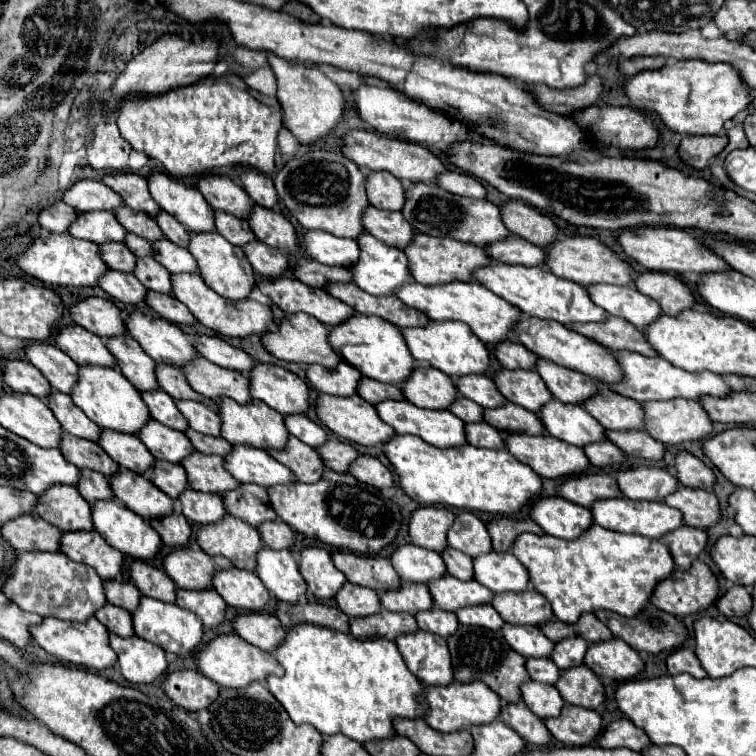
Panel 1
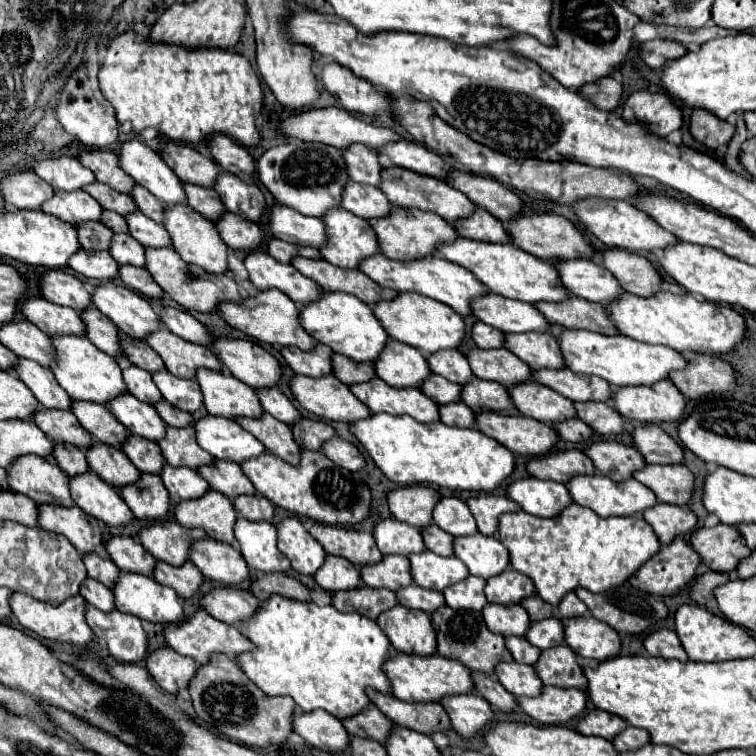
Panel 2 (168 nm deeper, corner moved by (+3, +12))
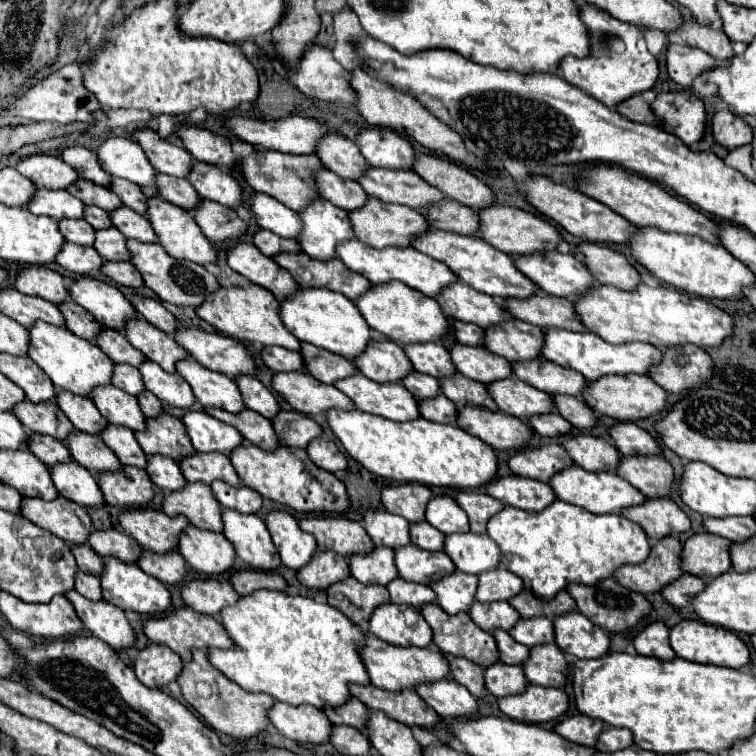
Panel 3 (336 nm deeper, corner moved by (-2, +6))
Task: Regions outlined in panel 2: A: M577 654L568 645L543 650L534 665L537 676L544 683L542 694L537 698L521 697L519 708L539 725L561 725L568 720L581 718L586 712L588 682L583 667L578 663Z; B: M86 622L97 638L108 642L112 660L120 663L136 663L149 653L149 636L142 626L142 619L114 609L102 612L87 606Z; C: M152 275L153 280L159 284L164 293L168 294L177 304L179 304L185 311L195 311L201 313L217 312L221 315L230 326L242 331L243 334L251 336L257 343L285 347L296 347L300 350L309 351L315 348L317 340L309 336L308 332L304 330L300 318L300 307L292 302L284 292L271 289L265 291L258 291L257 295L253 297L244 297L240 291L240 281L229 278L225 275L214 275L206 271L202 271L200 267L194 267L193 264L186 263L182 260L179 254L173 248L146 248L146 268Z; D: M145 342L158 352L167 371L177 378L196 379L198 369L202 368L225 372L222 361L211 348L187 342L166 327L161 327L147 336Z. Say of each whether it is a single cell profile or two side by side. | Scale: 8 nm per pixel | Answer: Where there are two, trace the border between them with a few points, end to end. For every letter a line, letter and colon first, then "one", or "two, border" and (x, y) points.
A: two, border (545, 685), (574, 687), (586, 691)
B: one
C: two, border (245, 299), (240, 302), (223, 301), (217, 307), (217, 311)
D: one

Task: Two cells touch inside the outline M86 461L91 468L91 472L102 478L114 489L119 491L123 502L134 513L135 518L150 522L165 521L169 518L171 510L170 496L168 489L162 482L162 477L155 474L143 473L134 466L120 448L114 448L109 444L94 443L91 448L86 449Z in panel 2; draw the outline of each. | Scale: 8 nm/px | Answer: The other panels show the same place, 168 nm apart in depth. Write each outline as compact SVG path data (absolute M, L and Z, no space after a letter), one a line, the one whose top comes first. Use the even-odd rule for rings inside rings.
M94 443L86 449L86 461L91 472L102 478L114 489L136 484L143 472L130 462L124 451L109 444Z
M142 473L136 484L123 486L118 491L135 518L149 523L169 518L170 496L159 475Z

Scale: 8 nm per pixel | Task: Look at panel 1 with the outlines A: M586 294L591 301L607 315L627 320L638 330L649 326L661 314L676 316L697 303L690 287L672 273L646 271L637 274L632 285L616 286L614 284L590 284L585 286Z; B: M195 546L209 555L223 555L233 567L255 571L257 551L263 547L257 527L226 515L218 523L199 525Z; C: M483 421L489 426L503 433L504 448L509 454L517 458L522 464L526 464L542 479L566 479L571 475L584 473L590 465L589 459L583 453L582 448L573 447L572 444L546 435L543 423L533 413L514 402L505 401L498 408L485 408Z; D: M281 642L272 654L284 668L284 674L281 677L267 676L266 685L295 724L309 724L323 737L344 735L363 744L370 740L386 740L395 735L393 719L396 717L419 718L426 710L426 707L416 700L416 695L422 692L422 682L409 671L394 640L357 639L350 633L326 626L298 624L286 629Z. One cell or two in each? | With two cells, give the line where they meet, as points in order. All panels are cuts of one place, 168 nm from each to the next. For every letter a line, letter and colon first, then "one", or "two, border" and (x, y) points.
A: two, border (633, 284), (638, 291), (651, 298), (658, 305), (662, 313)
B: one
C: two, border (503, 434), (506, 432), (530, 435), (544, 434)
D: one

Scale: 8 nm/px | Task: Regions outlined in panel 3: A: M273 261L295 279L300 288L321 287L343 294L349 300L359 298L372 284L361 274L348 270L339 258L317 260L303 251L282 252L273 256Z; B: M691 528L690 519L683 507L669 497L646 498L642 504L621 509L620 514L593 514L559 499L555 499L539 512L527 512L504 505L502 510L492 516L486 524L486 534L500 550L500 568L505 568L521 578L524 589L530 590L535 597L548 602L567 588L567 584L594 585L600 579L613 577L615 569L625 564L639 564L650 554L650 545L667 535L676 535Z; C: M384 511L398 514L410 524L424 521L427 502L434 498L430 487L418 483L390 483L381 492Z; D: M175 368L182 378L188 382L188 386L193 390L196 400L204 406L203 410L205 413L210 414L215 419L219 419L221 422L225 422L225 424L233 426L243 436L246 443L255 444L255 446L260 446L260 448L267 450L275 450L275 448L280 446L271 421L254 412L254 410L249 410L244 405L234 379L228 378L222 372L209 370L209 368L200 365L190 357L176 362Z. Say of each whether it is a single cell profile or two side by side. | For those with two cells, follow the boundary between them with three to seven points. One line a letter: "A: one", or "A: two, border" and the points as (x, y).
A: one
B: two, border (620, 515), (634, 521), (642, 529), (650, 544)
C: one
D: two, border (204, 407), (219, 407), (232, 413), (246, 407)

